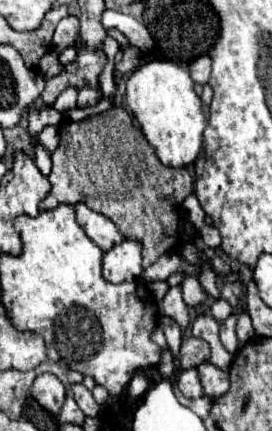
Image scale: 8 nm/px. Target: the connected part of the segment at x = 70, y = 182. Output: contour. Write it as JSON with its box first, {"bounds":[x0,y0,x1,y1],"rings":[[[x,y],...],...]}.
{"bounds":[41,106,193,268],"rings":[[[111,106],[109,110],[89,116],[81,122],[63,120],[59,124],[59,146],[51,154],[53,170],[49,174],[51,192],[41,202],[43,210],[57,208],[59,204],[75,206],[79,202],[87,204],[91,210],[107,216],[119,228],[119,232],[127,240],[137,240],[143,244],[143,268],[155,264],[163,254],[169,254],[179,244],[179,224],[181,224],[181,204],[187,196],[193,194],[193,176],[181,168],[167,168],[163,166],[151,144],[145,140],[143,132],[133,126],[131,116],[125,112],[123,106]]]}

